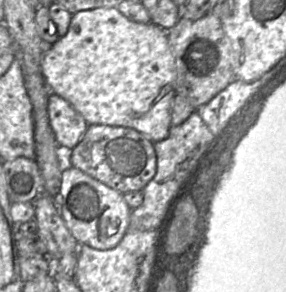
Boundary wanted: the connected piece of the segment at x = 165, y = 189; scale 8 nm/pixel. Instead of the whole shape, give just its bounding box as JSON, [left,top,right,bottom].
[129,111,214,231]

